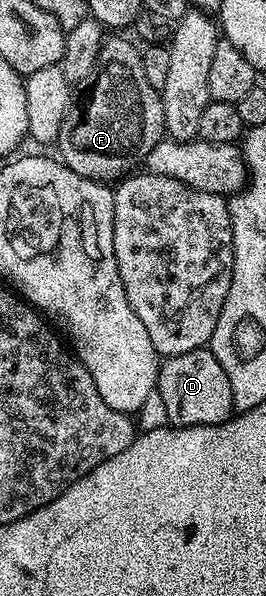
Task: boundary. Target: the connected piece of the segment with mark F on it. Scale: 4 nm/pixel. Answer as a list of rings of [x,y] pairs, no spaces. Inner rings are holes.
[[[105,39],[100,46],[100,52],[97,54],[96,62],[89,70],[88,76],[82,78],[80,82],[73,87],[72,97],[68,103],[68,109],[66,110],[66,118],[62,118],[62,130],[58,134],[56,144],[58,145],[58,149],[60,148],[60,153],[58,153],[59,159],[67,168],[74,170],[74,174],[101,182],[119,181],[121,178],[129,175],[129,173],[138,166],[135,166],[135,164],[140,163],[141,165],[147,159],[150,150],[154,148],[159,140],[165,139],[164,102],[161,93],[154,86],[150,86],[150,82],[146,79],[146,70],[142,70],[142,58],[140,54],[141,49],[139,47],[135,48],[128,40]]]

